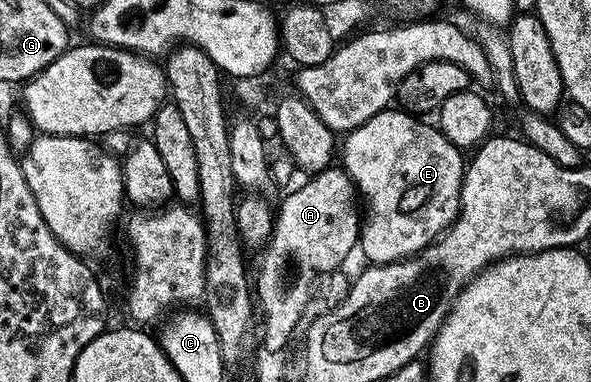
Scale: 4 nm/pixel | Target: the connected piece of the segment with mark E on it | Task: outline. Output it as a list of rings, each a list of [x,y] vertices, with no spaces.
[[[387,107],[345,134],[346,146],[340,149],[341,164],[353,179],[357,192],[366,196],[364,220],[360,225],[360,253],[362,249],[367,262],[375,265],[387,265],[390,261],[414,256],[438,240],[458,216],[464,176],[463,154],[442,134],[441,129],[433,124],[425,125],[422,121],[425,120],[401,108]]]

